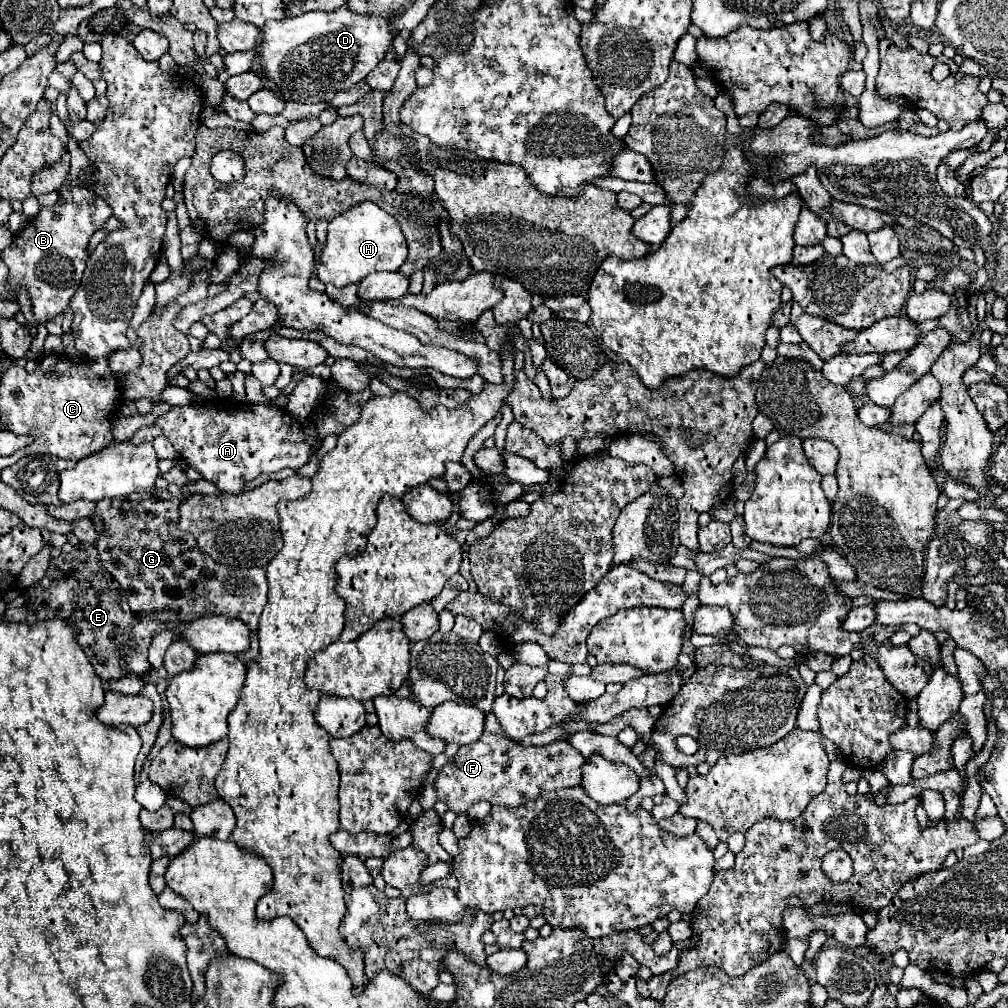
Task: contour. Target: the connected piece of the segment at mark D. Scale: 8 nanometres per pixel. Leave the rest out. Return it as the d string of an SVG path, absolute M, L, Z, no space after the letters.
M351 10L305 12L297 18L269 20L261 28L259 48L263 76L277 86L285 102L331 102L337 92L359 84L383 58L391 44L389 20L379 16L361 16Z

